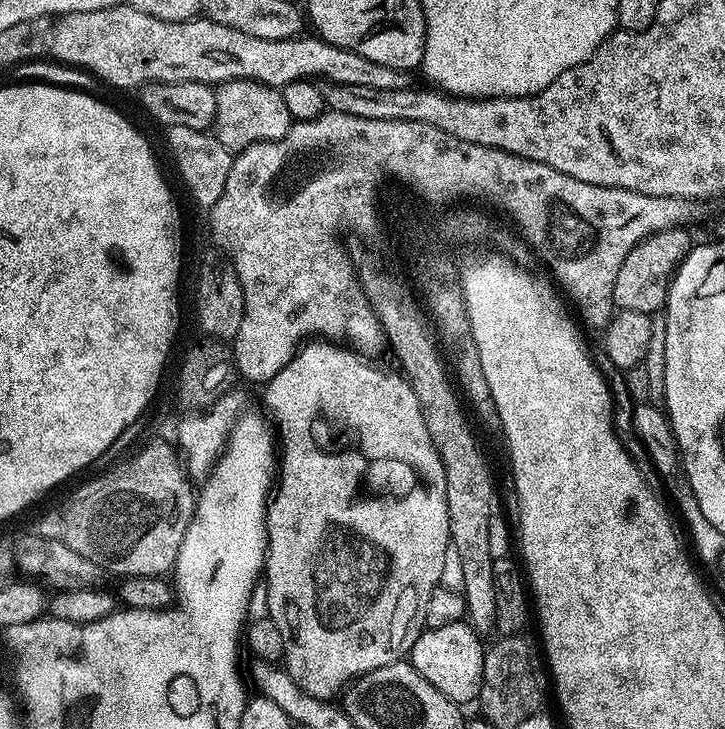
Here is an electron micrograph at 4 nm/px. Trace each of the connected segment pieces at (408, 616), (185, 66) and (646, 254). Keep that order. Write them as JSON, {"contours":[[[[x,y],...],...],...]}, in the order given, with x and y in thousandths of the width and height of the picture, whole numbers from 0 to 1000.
{"contours":[[[[463,469],[421,471],[403,495],[383,508],[375,521],[368,523],[364,535],[364,549],[382,576],[383,609],[389,616],[383,631],[383,663],[370,693],[370,761],[364,764],[361,786],[371,812],[368,849],[375,850],[383,864],[389,864],[389,911],[410,941],[433,959],[457,962],[461,957],[458,955],[468,956],[506,922],[556,907],[586,863],[588,824],[593,822],[597,807],[608,805],[610,776],[615,776],[615,760],[621,754],[615,645],[593,601],[593,590],[588,590],[588,579],[568,528],[556,514],[545,516],[541,510],[530,512],[527,506],[517,505],[513,497],[484,476]]],[[[163,3],[157,10],[141,14],[94,16],[73,33],[77,34],[72,38],[72,55],[69,49],[69,71],[73,71],[86,86],[106,88],[108,92],[117,93],[119,97],[128,99],[132,104],[139,104],[146,114],[156,115],[160,121],[190,119],[192,122],[211,112],[222,115],[273,112],[288,118],[302,118],[314,110],[354,110],[359,115],[389,122],[396,114],[439,107],[436,104],[447,104],[441,107],[463,115],[517,118],[521,123],[560,123],[571,115],[570,100],[564,95],[530,91],[527,85],[499,80],[499,74],[488,69],[452,60],[430,47],[426,49],[419,47],[401,55],[350,52],[345,47],[334,47],[334,41],[306,36],[286,25],[272,25],[257,30],[229,30],[223,25],[212,25],[182,10],[177,3]]],[[[948,311],[920,313],[901,324],[892,324],[858,359],[852,381],[847,381],[846,418],[855,425],[874,425],[905,431],[921,416],[921,399],[927,392],[927,380],[938,369],[938,361],[949,353],[957,339],[957,328]]]]}

